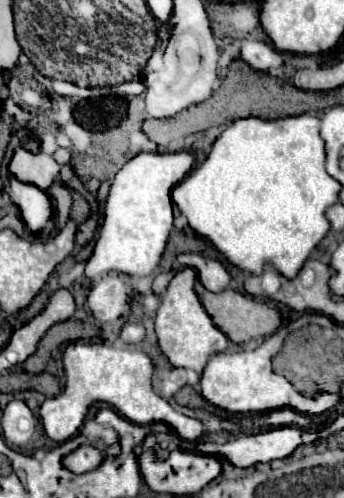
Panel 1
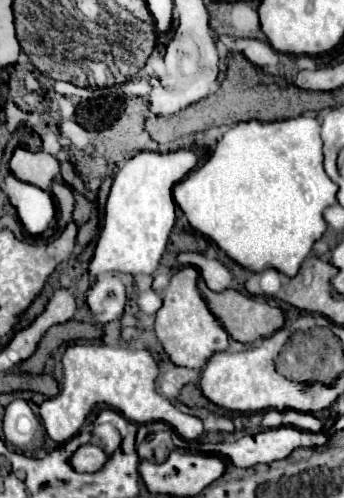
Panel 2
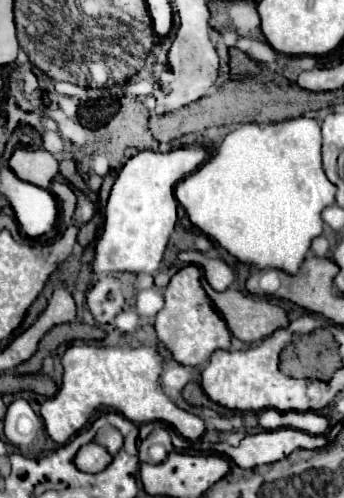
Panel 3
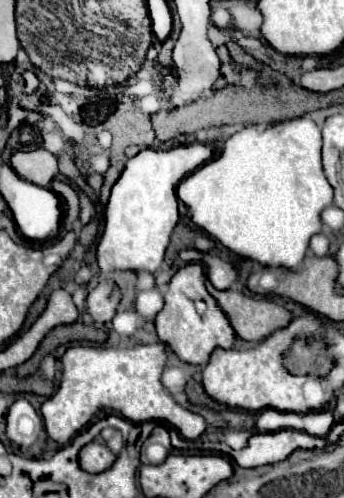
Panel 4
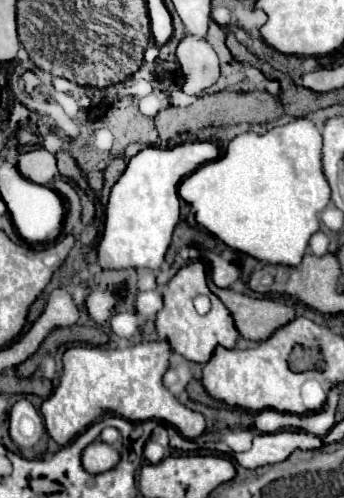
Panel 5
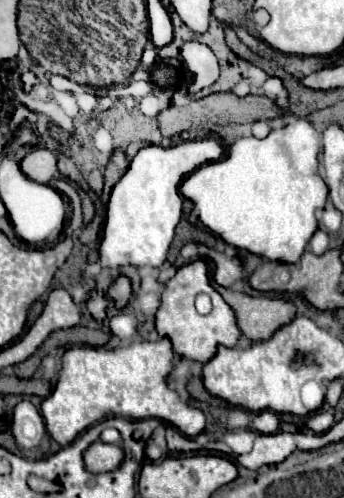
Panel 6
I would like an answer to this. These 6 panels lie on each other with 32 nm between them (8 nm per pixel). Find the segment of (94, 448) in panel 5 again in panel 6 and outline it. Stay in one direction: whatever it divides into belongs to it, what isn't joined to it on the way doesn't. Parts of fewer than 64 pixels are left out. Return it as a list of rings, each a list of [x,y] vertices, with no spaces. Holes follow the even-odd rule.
[[[94,442],[86,452],[84,452],[84,464],[90,472],[112,472],[124,462],[124,450],[116,444],[104,444],[104,442]]]

